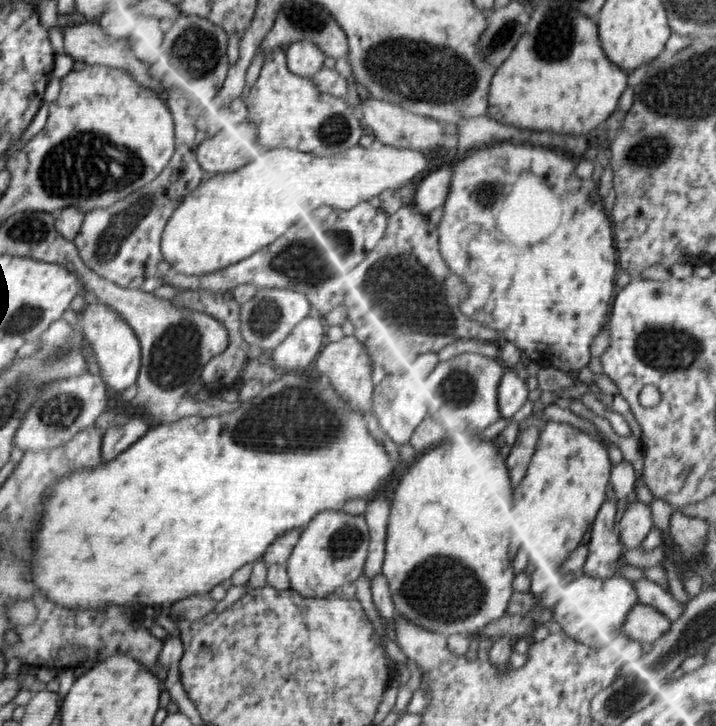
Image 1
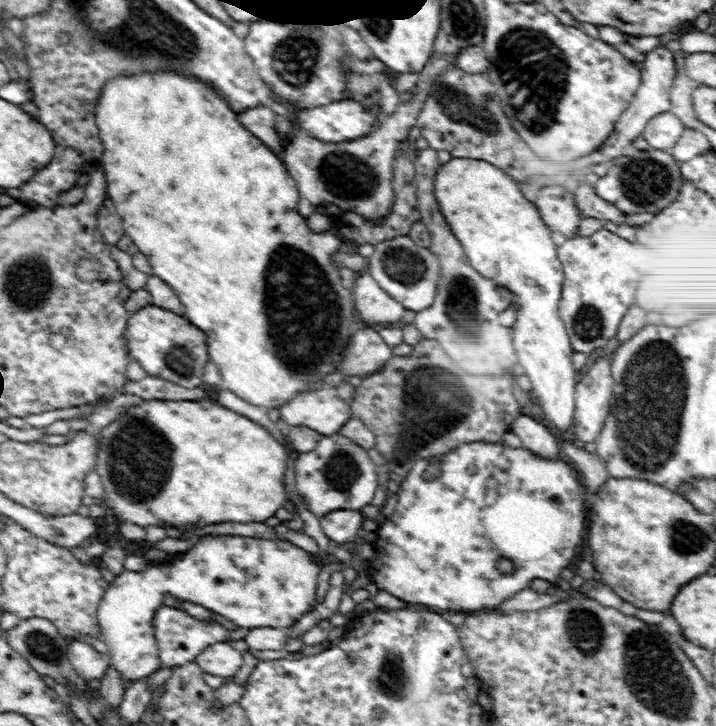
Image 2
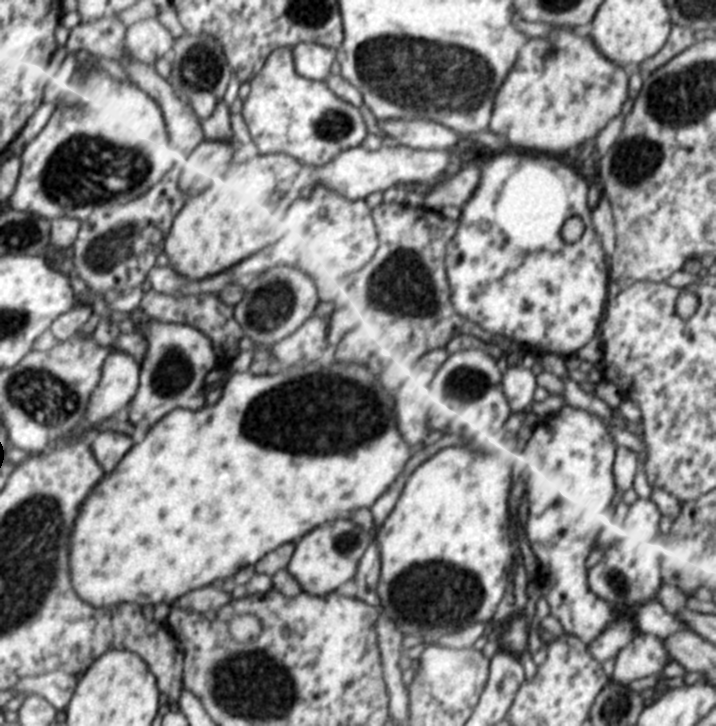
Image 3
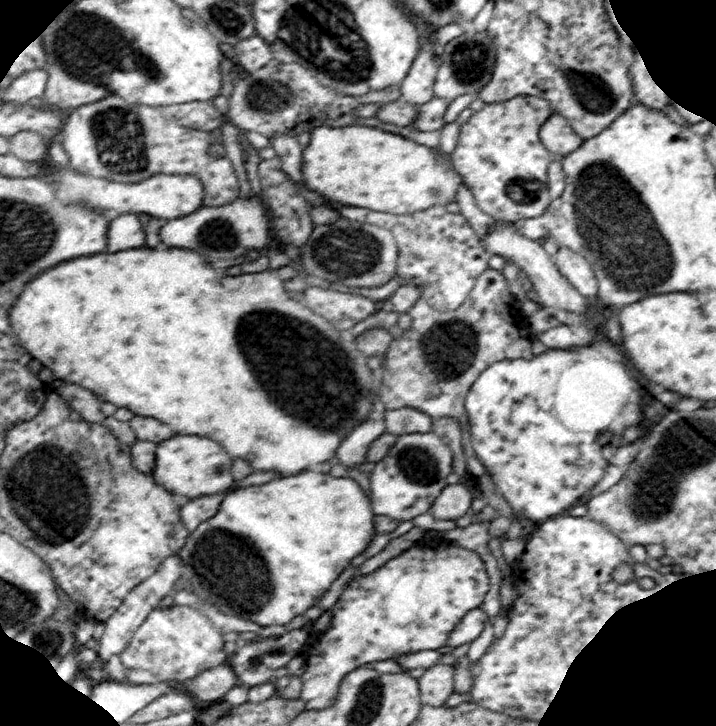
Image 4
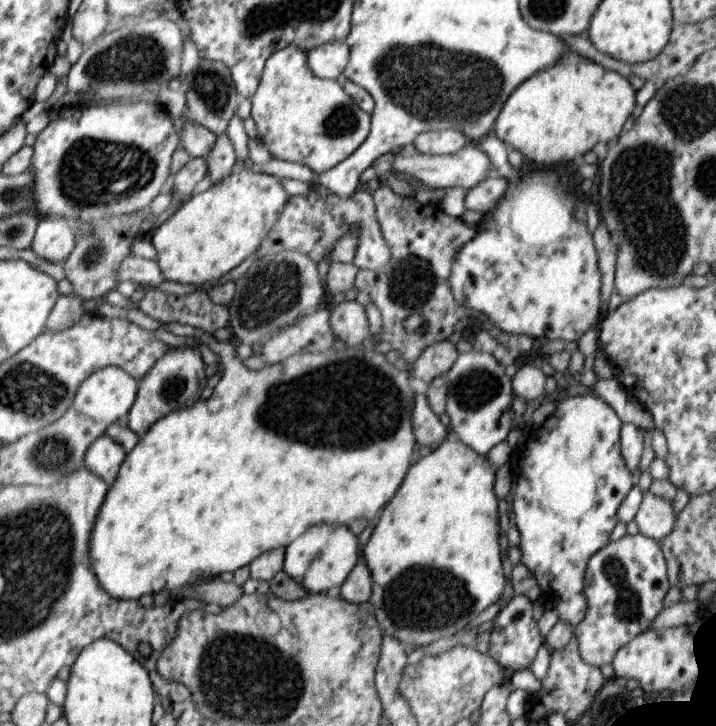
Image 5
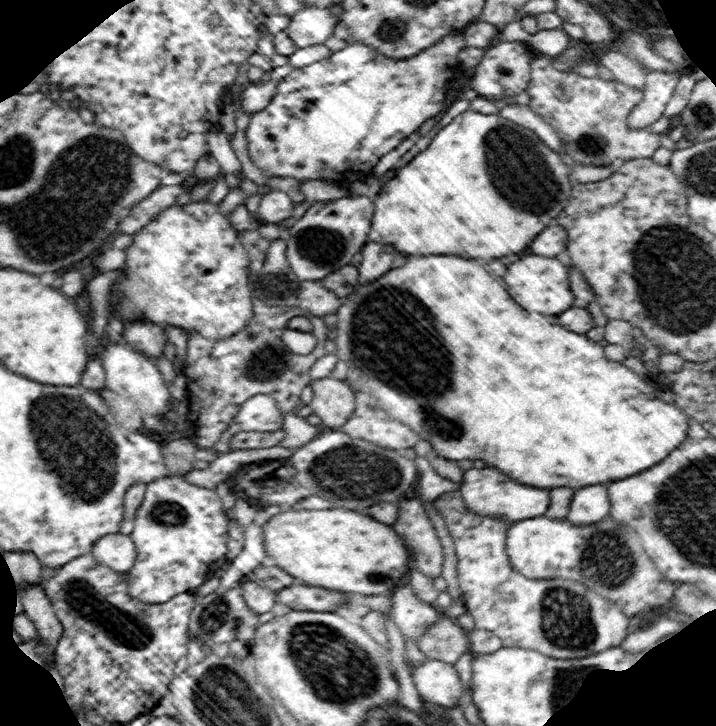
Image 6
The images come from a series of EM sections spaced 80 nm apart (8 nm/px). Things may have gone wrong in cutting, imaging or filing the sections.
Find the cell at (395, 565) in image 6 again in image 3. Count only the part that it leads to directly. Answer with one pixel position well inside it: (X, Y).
(240, 216)

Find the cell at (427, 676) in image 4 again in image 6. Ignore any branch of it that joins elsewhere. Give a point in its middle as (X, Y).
(312, 26)

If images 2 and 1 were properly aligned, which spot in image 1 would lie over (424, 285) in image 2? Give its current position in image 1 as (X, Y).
(287, 294)

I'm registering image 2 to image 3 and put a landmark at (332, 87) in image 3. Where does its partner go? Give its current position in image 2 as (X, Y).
(629, 318)

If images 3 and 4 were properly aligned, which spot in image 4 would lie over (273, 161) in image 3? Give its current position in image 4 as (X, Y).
(453, 169)

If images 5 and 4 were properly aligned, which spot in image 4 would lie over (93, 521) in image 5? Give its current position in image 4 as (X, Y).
(64, 271)

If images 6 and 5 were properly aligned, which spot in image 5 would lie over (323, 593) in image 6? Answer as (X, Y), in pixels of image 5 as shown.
(177, 202)

